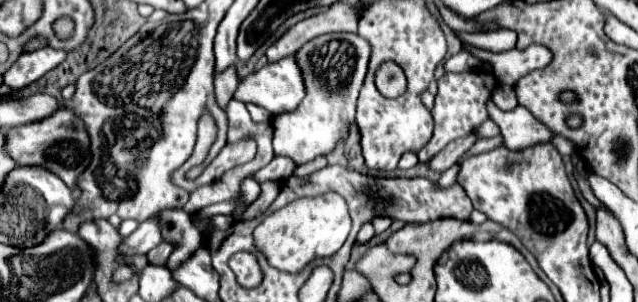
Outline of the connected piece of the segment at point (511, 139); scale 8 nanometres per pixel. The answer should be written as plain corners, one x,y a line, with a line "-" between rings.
487,101
487,111
489,119
499,127
505,147
511,151
553,139
553,133
543,123
539,123
523,105
517,105
513,111
505,113
493,101

